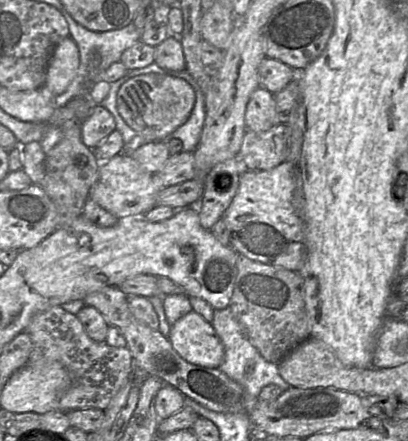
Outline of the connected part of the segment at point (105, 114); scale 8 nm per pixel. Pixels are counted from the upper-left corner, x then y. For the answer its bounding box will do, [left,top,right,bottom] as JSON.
[81,104,116,150]

